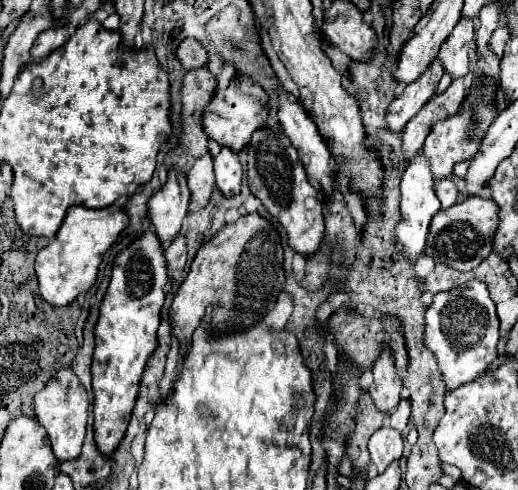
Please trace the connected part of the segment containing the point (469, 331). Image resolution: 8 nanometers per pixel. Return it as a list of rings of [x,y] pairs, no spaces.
[[[477,278],[467,280],[465,286],[455,286],[447,292],[433,296],[425,314],[423,344],[435,354],[439,372],[447,390],[455,390],[481,376],[485,368],[497,358],[499,342],[499,318],[495,314],[495,302],[489,298],[489,290]]]

